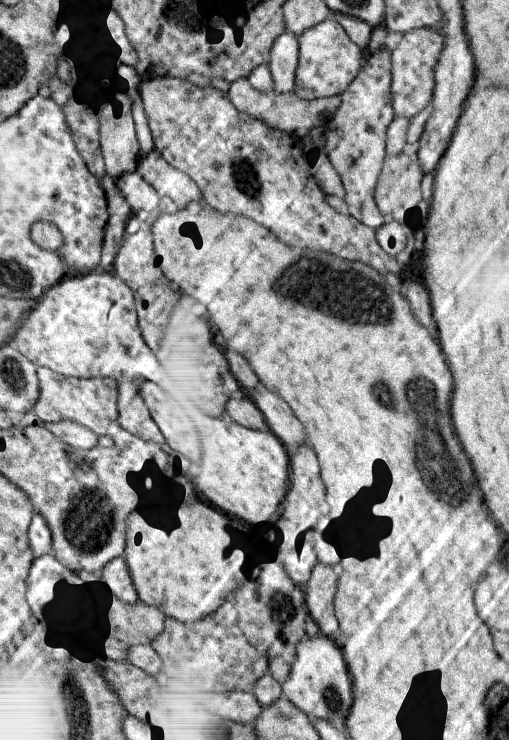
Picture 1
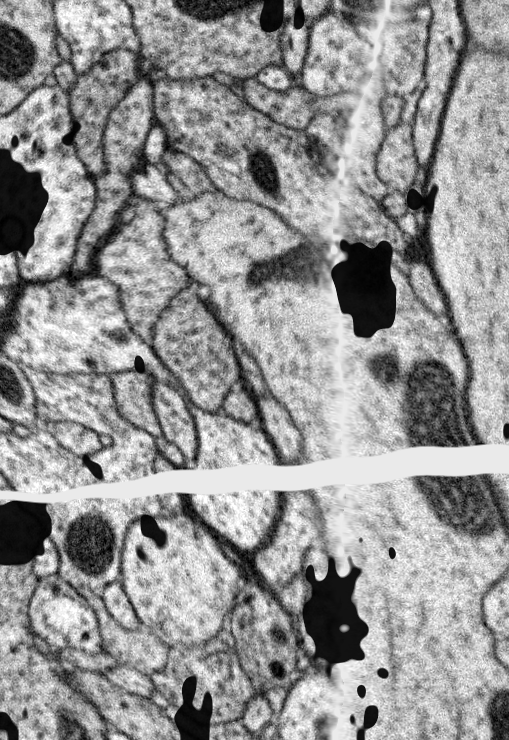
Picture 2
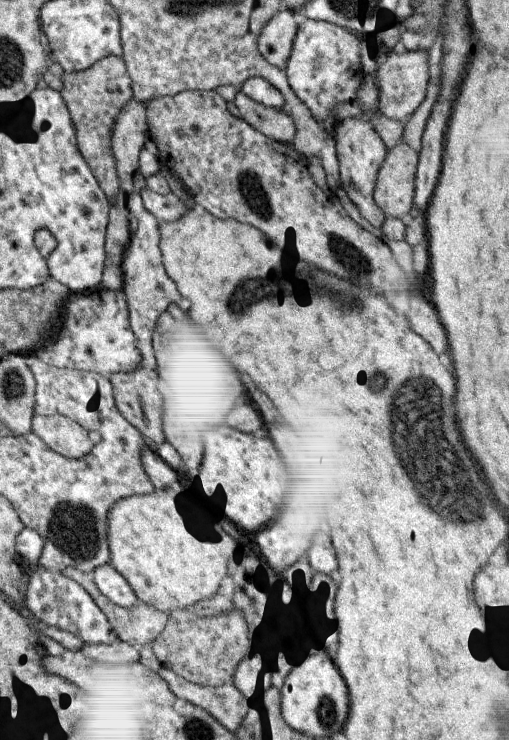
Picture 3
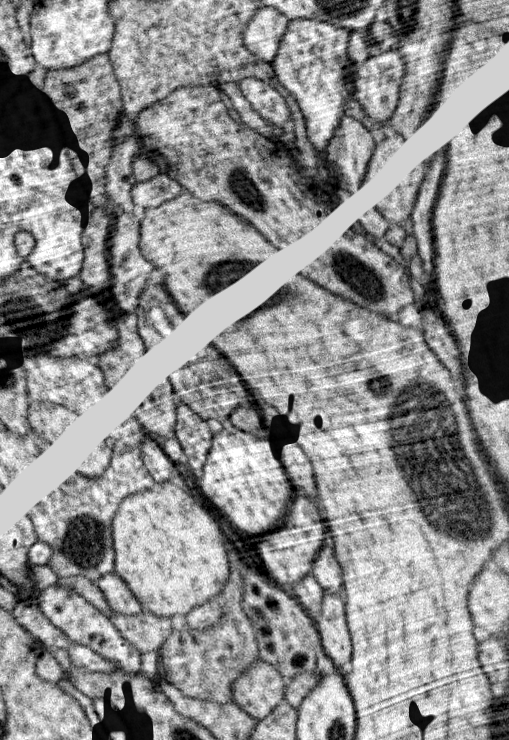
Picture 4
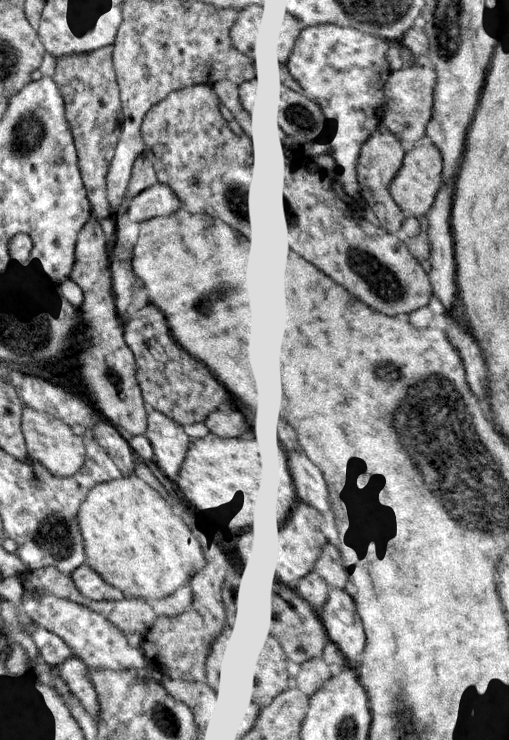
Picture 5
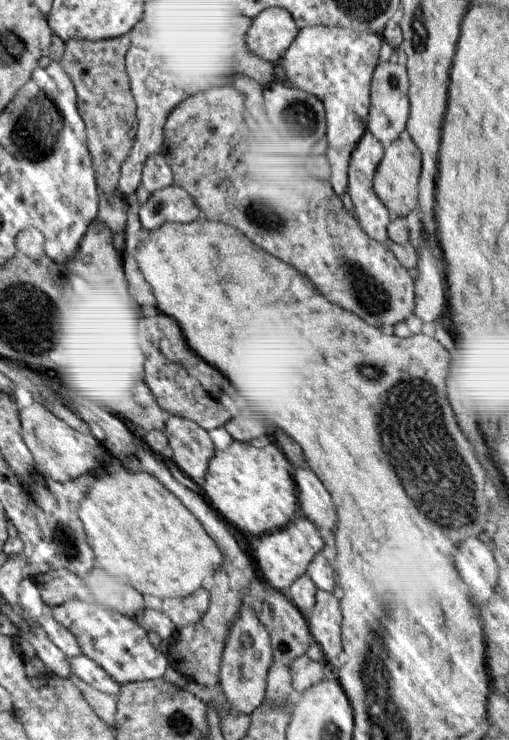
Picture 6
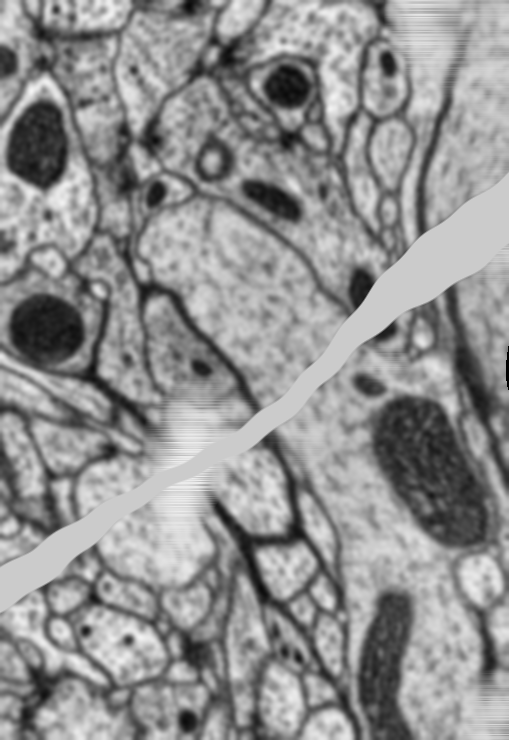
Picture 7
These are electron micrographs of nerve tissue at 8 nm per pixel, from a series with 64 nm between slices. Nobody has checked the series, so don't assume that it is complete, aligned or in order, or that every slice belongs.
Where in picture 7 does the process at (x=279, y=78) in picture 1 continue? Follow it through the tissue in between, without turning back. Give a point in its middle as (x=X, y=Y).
(x=239, y=16)

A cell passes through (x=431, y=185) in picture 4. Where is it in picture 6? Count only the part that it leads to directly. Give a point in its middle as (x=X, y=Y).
(x=428, y=300)

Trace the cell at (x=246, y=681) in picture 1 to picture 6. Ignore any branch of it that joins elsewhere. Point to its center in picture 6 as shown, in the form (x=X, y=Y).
(x=195, y=651)

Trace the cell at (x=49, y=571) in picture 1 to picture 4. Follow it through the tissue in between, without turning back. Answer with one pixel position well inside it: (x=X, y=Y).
(x=82, y=625)

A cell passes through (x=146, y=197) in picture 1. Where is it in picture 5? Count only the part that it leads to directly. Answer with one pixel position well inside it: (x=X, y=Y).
(x=156, y=199)

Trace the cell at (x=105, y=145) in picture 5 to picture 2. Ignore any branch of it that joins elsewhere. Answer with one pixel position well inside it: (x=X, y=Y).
(x=96, y=93)

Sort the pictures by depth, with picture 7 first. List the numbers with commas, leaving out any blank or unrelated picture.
7, 6, 5, 4, 3, 2, 1

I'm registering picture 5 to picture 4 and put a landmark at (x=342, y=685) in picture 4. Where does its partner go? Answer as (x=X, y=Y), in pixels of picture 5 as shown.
(x=355, y=672)

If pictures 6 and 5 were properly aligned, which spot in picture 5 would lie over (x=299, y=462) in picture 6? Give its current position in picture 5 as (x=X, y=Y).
(x=299, y=460)

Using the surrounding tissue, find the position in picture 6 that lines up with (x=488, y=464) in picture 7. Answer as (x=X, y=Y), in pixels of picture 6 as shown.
(x=472, y=442)

